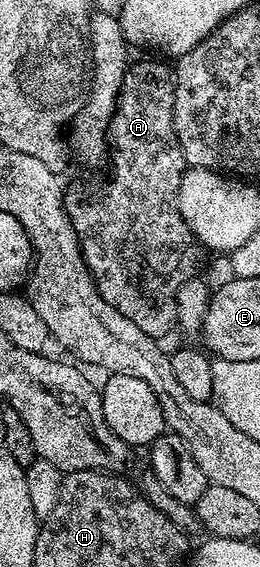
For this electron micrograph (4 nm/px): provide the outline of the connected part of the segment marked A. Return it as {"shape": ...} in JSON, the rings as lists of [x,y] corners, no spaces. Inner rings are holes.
{"shape":[[[133,60],[131,64],[129,64],[127,71],[124,72],[122,87],[116,100],[116,110],[112,116],[112,122],[108,124],[108,135],[106,138],[106,145],[110,150],[110,157],[112,153],[112,178],[105,183],[104,190],[102,190],[101,193],[91,193],[88,189],[69,188],[64,194],[64,209],[68,212],[70,223],[78,235],[80,250],[86,259],[86,267],[90,271],[90,275],[102,295],[102,299],[106,303],[113,305],[115,309],[125,310],[128,318],[134,323],[138,323],[138,327],[142,327],[142,331],[146,331],[146,335],[157,339],[164,339],[164,336],[171,331],[172,325],[174,329],[174,322],[176,321],[176,293],[182,287],[182,283],[188,281],[188,278],[197,276],[199,269],[196,268],[200,265],[202,246],[190,231],[186,219],[182,219],[180,208],[178,207],[178,191],[180,190],[180,180],[184,177],[186,162],[184,160],[184,153],[180,150],[176,132],[174,131],[174,73],[169,66],[167,69],[167,67],[163,65],[163,63],[165,64],[163,60],[152,60],[156,61]]]}

